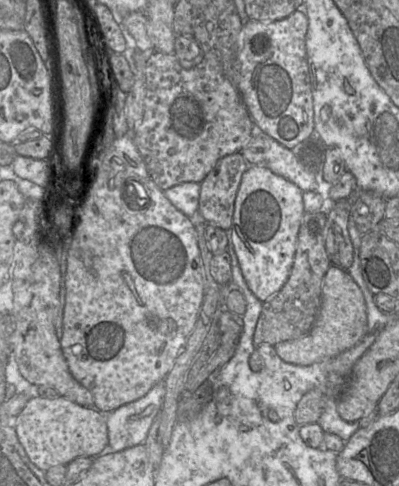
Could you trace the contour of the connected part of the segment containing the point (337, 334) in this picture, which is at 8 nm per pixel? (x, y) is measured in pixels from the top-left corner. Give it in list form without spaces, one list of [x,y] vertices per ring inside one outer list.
[[[331,265],[322,283],[321,305],[312,328],[303,336],[276,344],[277,355],[286,363],[308,366],[322,362],[355,346],[367,331],[363,294],[347,270]]]

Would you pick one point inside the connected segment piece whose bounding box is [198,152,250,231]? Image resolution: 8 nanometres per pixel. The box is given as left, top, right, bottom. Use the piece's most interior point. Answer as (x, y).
(218, 190)

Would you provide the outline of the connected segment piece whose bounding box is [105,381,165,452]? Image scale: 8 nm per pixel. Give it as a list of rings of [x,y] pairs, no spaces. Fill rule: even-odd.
[[[155,384],[143,397],[106,414],[108,445],[114,452],[144,443],[158,416],[165,395],[165,384]]]

